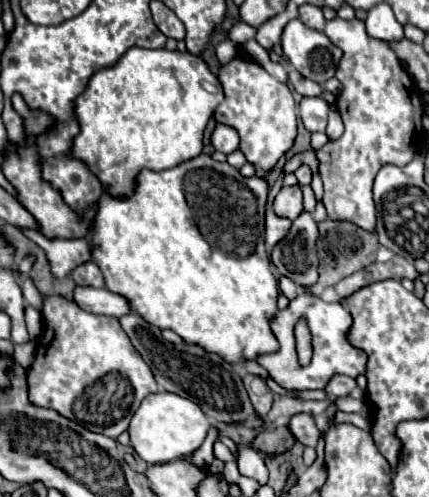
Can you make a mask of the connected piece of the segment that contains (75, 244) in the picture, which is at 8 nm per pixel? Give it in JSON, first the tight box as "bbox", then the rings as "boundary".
{"bbox":[23,229,91,277],"boundary":[[[23,229],[27,239],[33,239],[39,247],[45,249],[51,271],[55,277],[65,277],[69,275],[75,267],[83,265],[85,261],[91,261],[91,245],[89,239],[45,239],[39,231],[33,229]]]}

